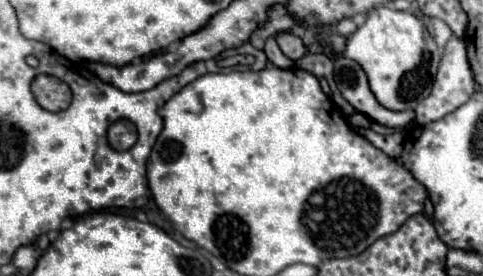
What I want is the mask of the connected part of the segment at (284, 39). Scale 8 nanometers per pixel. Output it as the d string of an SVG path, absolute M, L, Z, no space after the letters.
M281 32L281 34L277 34L275 40L277 40L281 52L283 52L287 58L291 58L293 62L299 60L299 58L303 58L303 56L309 52L307 46L303 44L303 40L297 38L297 36L293 36L293 34L289 34L289 32Z

